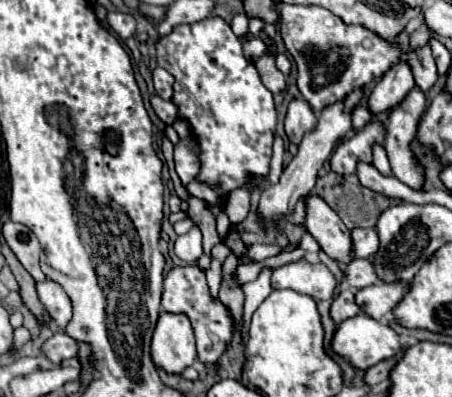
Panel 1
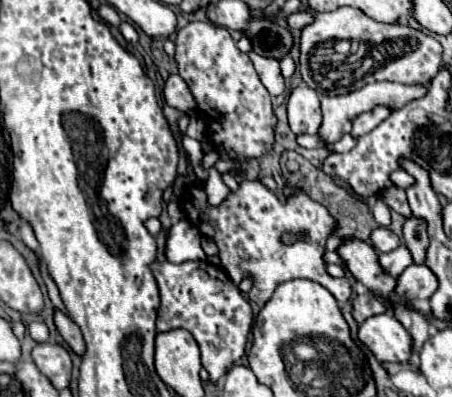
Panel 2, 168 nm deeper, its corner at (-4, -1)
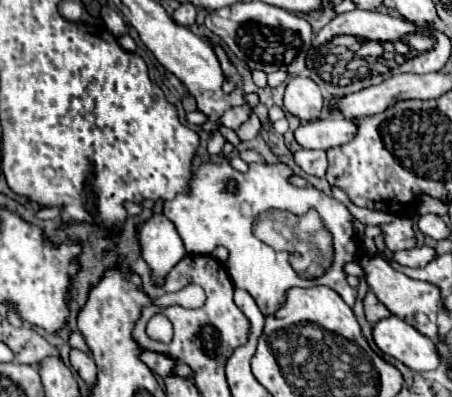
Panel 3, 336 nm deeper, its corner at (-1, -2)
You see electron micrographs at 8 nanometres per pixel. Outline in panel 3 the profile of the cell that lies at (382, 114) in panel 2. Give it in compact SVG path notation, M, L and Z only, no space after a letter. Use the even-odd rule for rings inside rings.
M324 118L316 122L302 122L294 130L294 140L306 150L328 150L334 146L342 146L354 138L356 126L346 118Z

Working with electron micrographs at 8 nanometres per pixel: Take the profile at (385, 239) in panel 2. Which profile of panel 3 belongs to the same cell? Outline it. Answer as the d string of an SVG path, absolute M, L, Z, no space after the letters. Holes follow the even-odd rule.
M396 216L390 224L384 226L384 238L386 238L388 250L392 250L392 252L414 248L416 246L416 234L414 234L412 220Z

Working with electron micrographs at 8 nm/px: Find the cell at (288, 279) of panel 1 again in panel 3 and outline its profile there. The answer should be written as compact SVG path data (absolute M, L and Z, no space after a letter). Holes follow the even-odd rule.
M202 162L190 182L190 192L178 194L174 200L164 202L164 216L174 224L188 254L210 254L216 246L228 248L230 258L226 262L226 270L228 270L234 286L248 290L252 294L252 298L256 300L258 308L262 310L262 314L272 316L286 302L286 292L290 288L294 288L294 286L312 288L314 282L302 282L302 278L298 274L294 274L294 270L288 262L290 256L286 252L276 252L268 244L258 242L254 238L254 234L252 234L254 216L258 216L260 212L266 212L270 208L288 210L292 214L306 214L306 210L310 210L314 206L334 236L334 252L336 252L334 266L330 266L330 270L322 278L318 278L318 282L324 286L330 286L332 290L338 290L338 294L344 298L344 302L353 308L356 301L356 290L350 288L346 282L344 264L348 260L360 260L364 256L362 244L352 228L354 216L350 214L348 206L344 206L336 198L324 194L322 190L314 188L312 184L308 184L304 188L294 186L290 182L292 174L294 174L292 168L282 162L276 162L276 164L248 162L246 172L238 172L238 170L230 168L230 164L226 164L226 162ZM230 178L234 178L238 182L236 192L224 190L224 182Z

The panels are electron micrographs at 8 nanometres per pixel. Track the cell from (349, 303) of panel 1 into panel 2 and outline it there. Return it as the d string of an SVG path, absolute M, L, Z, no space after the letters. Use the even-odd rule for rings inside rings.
M363 293L363 295L357 295L353 299L353 319L357 321L357 325L361 325L361 321L365 321L367 317L373 317L373 315L379 315L379 313L385 313L387 309L375 299L373 293Z

